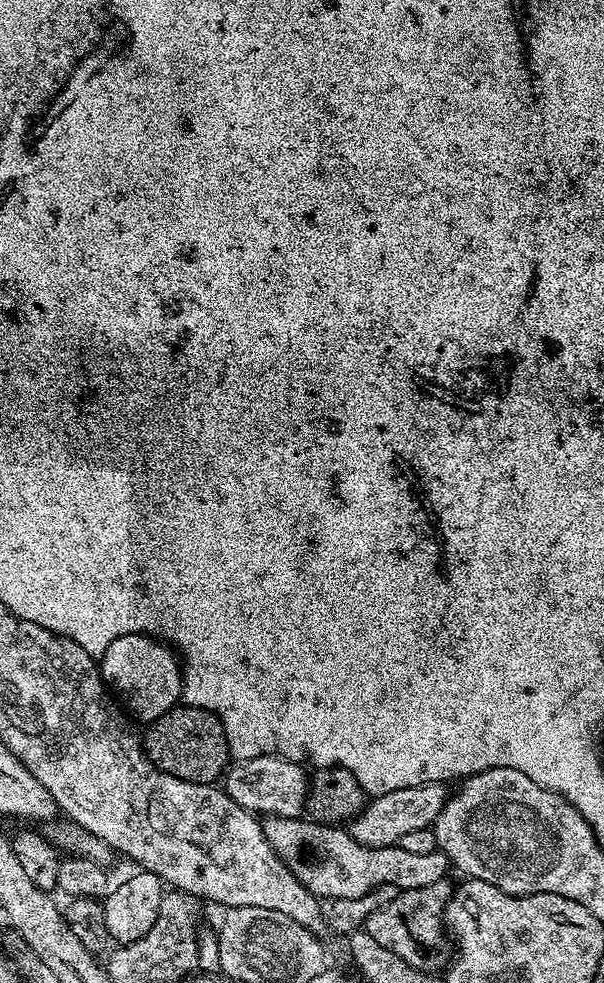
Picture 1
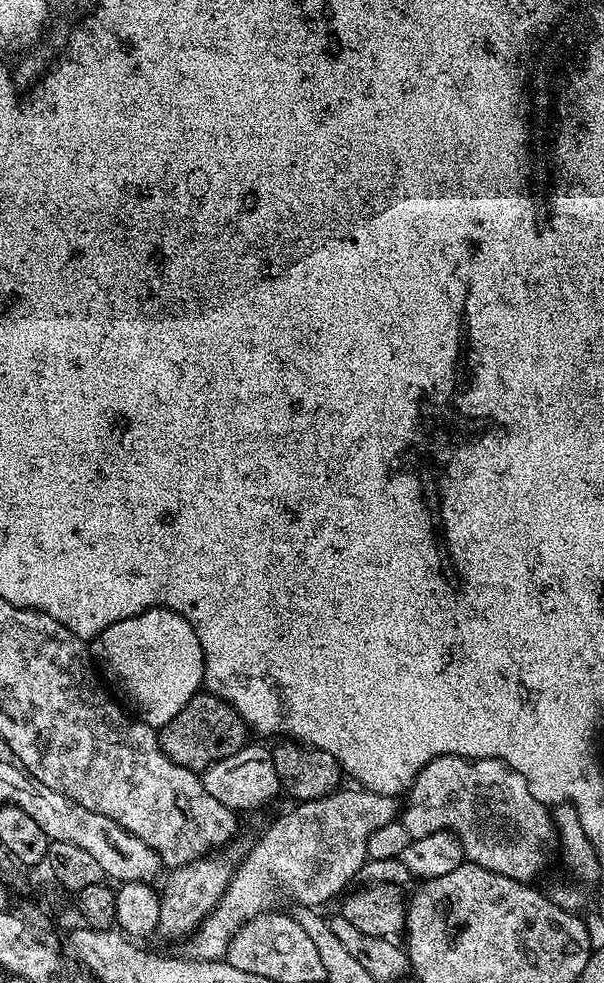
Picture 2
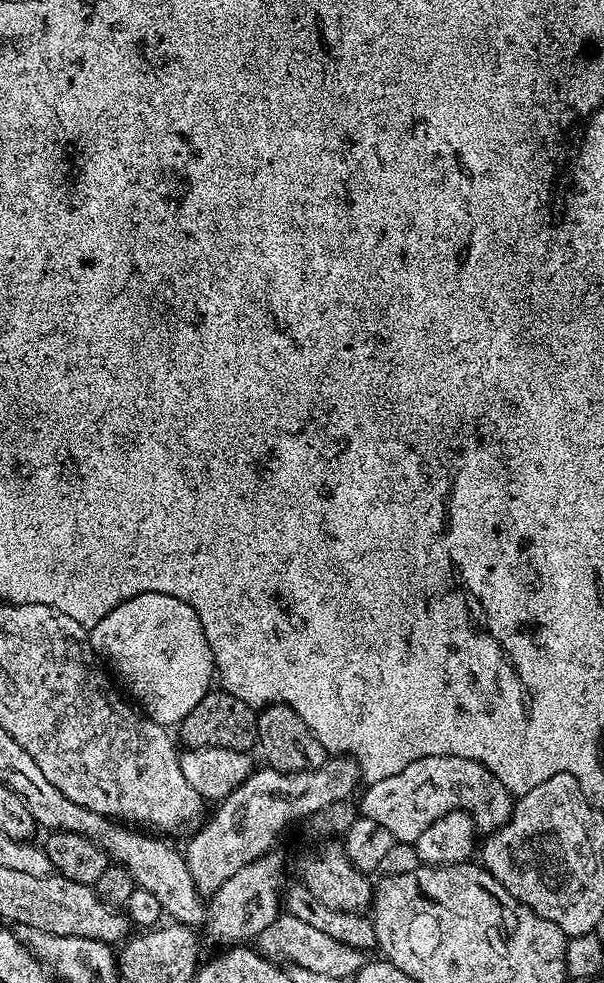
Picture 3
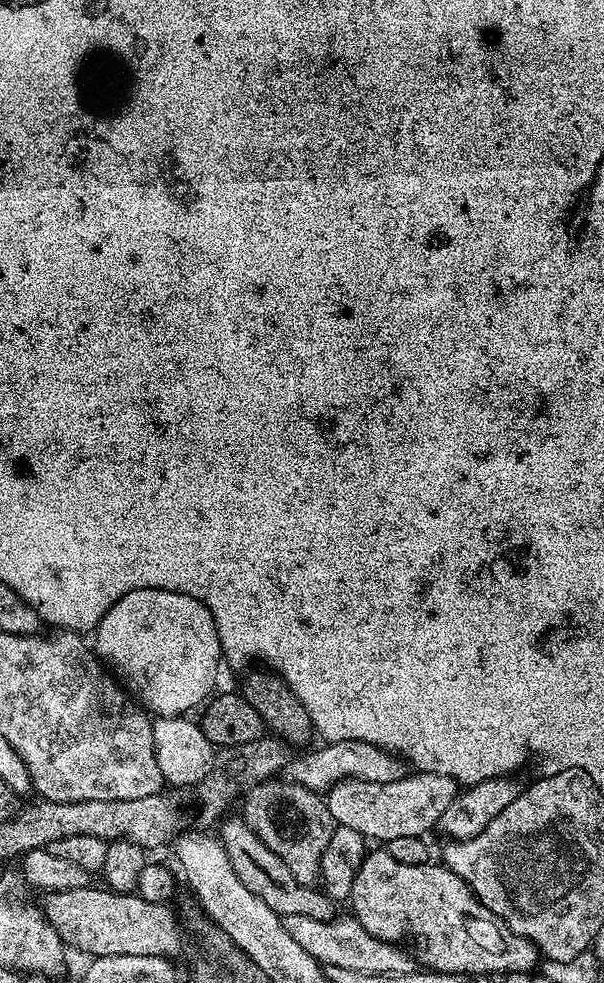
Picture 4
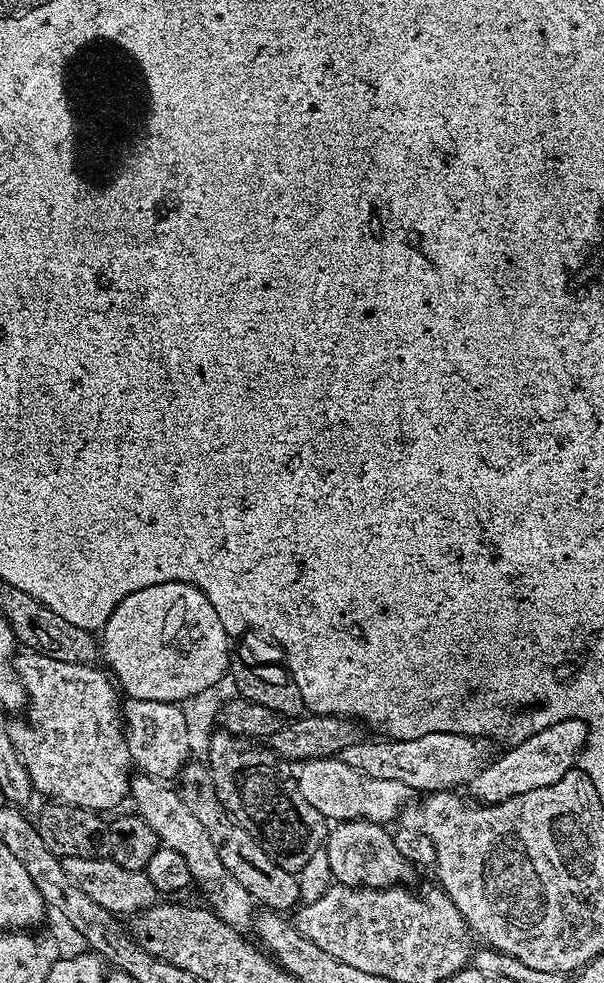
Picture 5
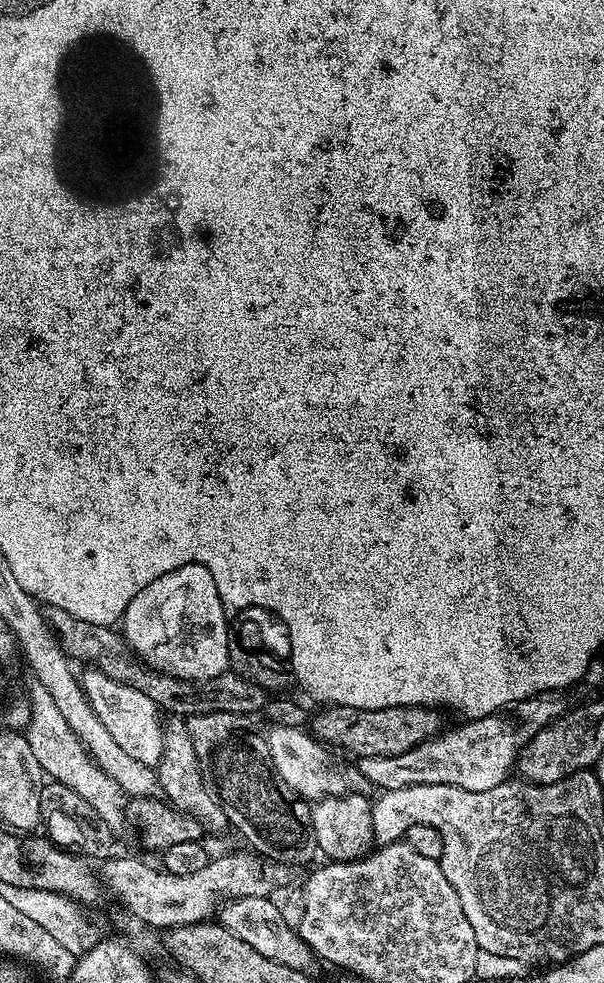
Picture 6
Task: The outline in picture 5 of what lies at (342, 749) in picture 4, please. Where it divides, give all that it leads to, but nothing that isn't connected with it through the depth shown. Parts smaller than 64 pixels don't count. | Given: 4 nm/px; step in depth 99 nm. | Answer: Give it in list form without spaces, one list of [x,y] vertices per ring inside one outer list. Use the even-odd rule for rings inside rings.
[[[431,732],[413,740],[376,739],[380,740],[362,738],[354,746],[346,746],[338,758],[346,762],[346,766],[354,766],[358,774],[386,778],[386,782],[402,782],[402,786],[410,786],[416,794],[456,790],[459,784],[466,786],[490,760],[489,741],[475,736]]]

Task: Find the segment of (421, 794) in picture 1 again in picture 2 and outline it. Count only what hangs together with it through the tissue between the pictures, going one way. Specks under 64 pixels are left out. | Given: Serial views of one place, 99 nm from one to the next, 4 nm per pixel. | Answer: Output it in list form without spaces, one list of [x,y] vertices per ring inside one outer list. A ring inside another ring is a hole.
[[[351,786],[345,792],[343,790],[335,790],[329,796],[320,797],[318,800],[306,801],[304,803],[297,803],[295,805],[296,809],[293,812],[288,812],[285,816],[280,816],[268,829],[265,830],[264,834],[261,836],[260,841],[253,846],[248,852],[248,857],[244,861],[237,863],[235,865],[234,871],[232,873],[232,880],[228,883],[227,890],[222,894],[222,898],[217,902],[215,910],[200,923],[199,928],[192,933],[190,939],[187,941],[188,952],[187,955],[194,960],[222,960],[227,957],[228,947],[230,942],[234,938],[234,934],[239,928],[241,928],[246,922],[250,922],[255,916],[259,916],[268,912],[269,910],[275,909],[277,907],[276,899],[285,892],[292,900],[297,900],[297,905],[303,906],[305,908],[315,909],[316,904],[324,904],[327,900],[332,900],[336,895],[339,897],[341,893],[349,887],[348,883],[353,879],[354,881],[360,875],[360,868],[363,867],[365,861],[368,860],[368,843],[370,838],[378,830],[382,830],[382,826],[393,823],[398,816],[398,804],[396,808],[396,803],[398,803],[397,797],[387,796],[386,794],[378,794],[377,792],[369,792],[367,790],[361,790],[359,787]]]

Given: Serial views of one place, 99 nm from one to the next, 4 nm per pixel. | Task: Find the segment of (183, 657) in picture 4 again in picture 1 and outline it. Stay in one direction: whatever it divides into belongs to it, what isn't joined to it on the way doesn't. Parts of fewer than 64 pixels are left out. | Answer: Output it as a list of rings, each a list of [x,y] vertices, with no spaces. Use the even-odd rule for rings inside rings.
[[[139,632],[114,638],[114,642],[110,642],[110,646],[106,646],[104,653],[98,657],[98,667],[105,685],[137,721],[156,720],[181,703],[184,678],[180,657],[165,641],[154,636]]]

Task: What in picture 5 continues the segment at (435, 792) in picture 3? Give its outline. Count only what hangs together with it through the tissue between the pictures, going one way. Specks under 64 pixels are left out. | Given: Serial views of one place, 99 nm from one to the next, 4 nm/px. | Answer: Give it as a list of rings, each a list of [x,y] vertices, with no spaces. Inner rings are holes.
[[[327,756],[321,760],[306,760],[294,772],[296,788],[322,814],[325,821],[369,820],[375,824],[391,825],[405,808],[413,803],[414,793],[410,786],[402,786],[402,782],[386,782],[386,778],[370,778],[366,774],[358,774],[354,766],[346,766],[335,756]]]

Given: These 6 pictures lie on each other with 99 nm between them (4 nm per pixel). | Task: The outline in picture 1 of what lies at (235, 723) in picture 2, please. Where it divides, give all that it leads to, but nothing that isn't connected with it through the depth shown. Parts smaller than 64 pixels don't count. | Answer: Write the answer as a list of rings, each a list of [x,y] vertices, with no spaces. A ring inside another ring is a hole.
[[[177,706],[145,728],[148,729],[142,732],[144,753],[158,770],[195,784],[215,785],[225,775],[230,764],[226,730],[222,730],[222,722],[212,712]]]

